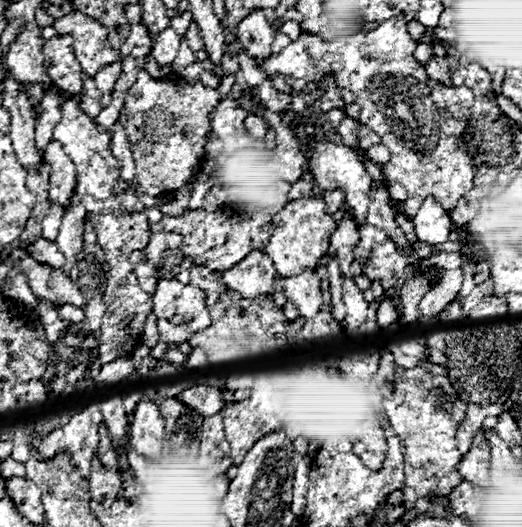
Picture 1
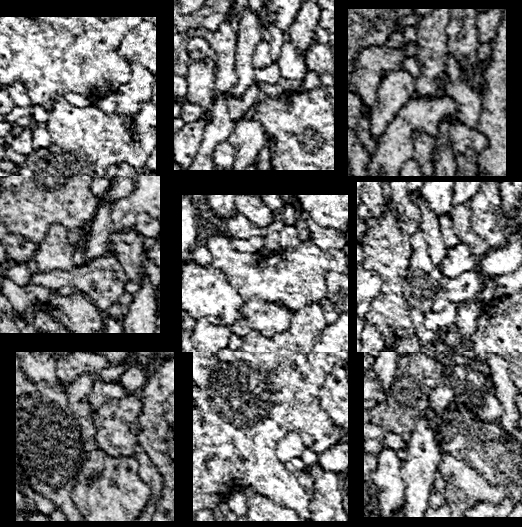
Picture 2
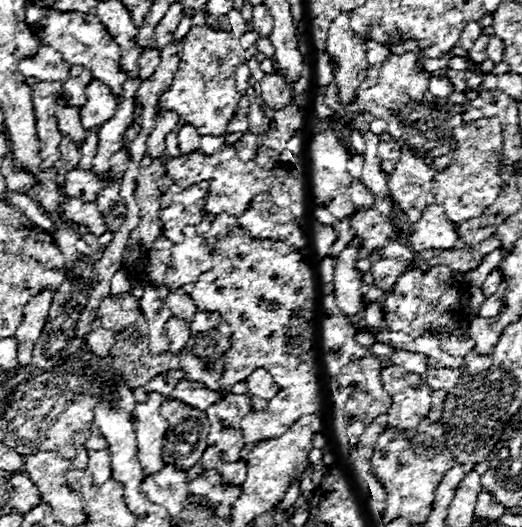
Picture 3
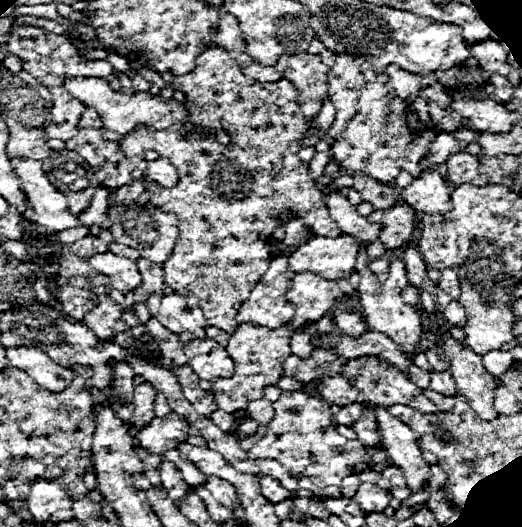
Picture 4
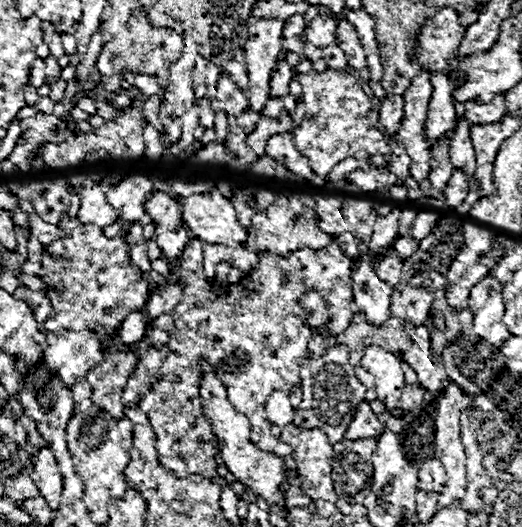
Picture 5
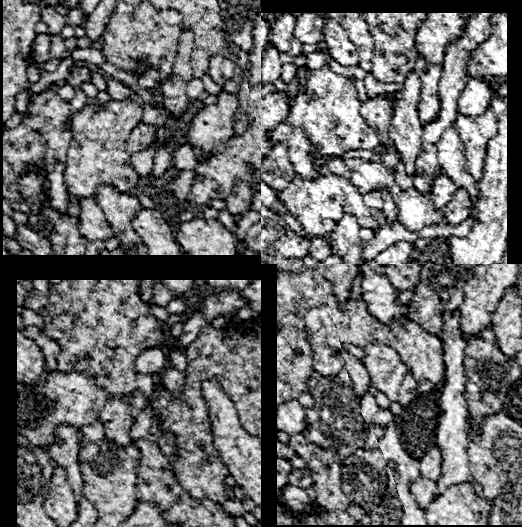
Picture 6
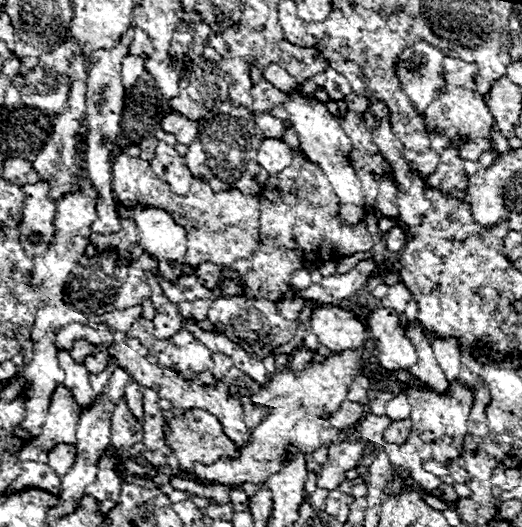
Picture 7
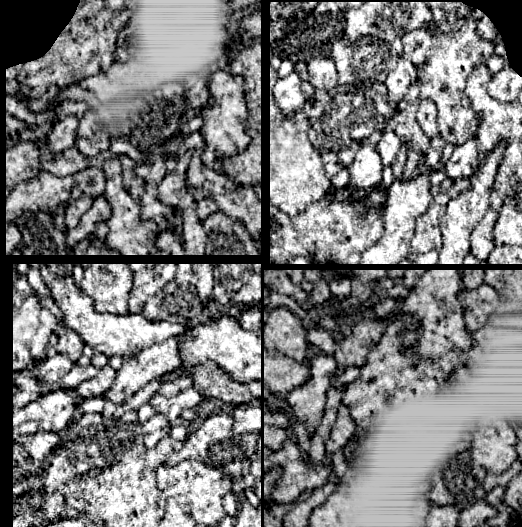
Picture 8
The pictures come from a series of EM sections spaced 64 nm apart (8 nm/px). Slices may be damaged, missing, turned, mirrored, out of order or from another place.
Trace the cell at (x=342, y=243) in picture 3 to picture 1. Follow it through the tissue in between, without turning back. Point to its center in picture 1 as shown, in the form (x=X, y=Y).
(x=335, y=281)

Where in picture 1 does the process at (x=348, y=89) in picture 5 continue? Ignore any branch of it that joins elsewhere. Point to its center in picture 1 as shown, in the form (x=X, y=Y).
(x=166, y=121)

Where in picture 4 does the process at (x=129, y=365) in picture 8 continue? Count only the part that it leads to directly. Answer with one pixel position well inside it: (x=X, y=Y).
(x=402, y=450)

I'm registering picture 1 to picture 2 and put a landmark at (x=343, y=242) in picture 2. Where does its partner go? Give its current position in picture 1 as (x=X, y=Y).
(x=158, y=205)

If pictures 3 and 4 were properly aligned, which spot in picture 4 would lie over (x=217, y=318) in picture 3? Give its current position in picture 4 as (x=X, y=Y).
(x=172, y=248)

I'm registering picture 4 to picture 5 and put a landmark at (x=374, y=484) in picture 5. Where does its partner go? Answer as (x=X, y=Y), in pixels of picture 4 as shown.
(x=45, y=179)

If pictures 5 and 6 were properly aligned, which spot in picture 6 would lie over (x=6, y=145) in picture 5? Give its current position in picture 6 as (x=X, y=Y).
(x=8, y=119)

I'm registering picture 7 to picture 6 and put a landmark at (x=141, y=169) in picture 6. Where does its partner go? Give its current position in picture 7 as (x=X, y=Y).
(x=398, y=402)

